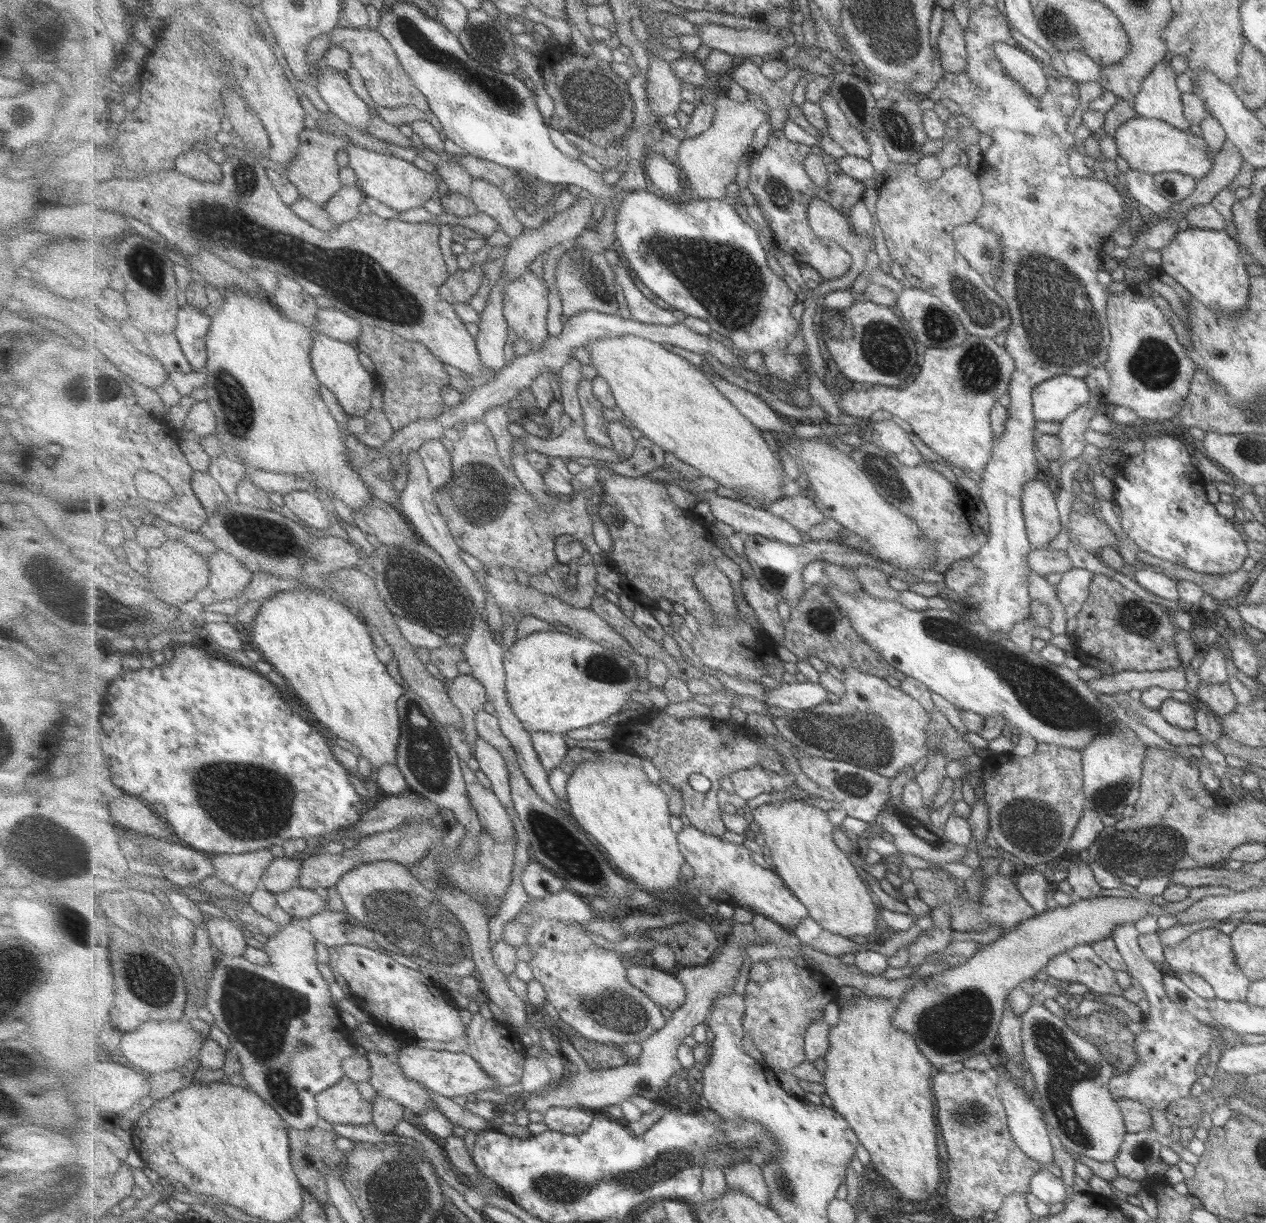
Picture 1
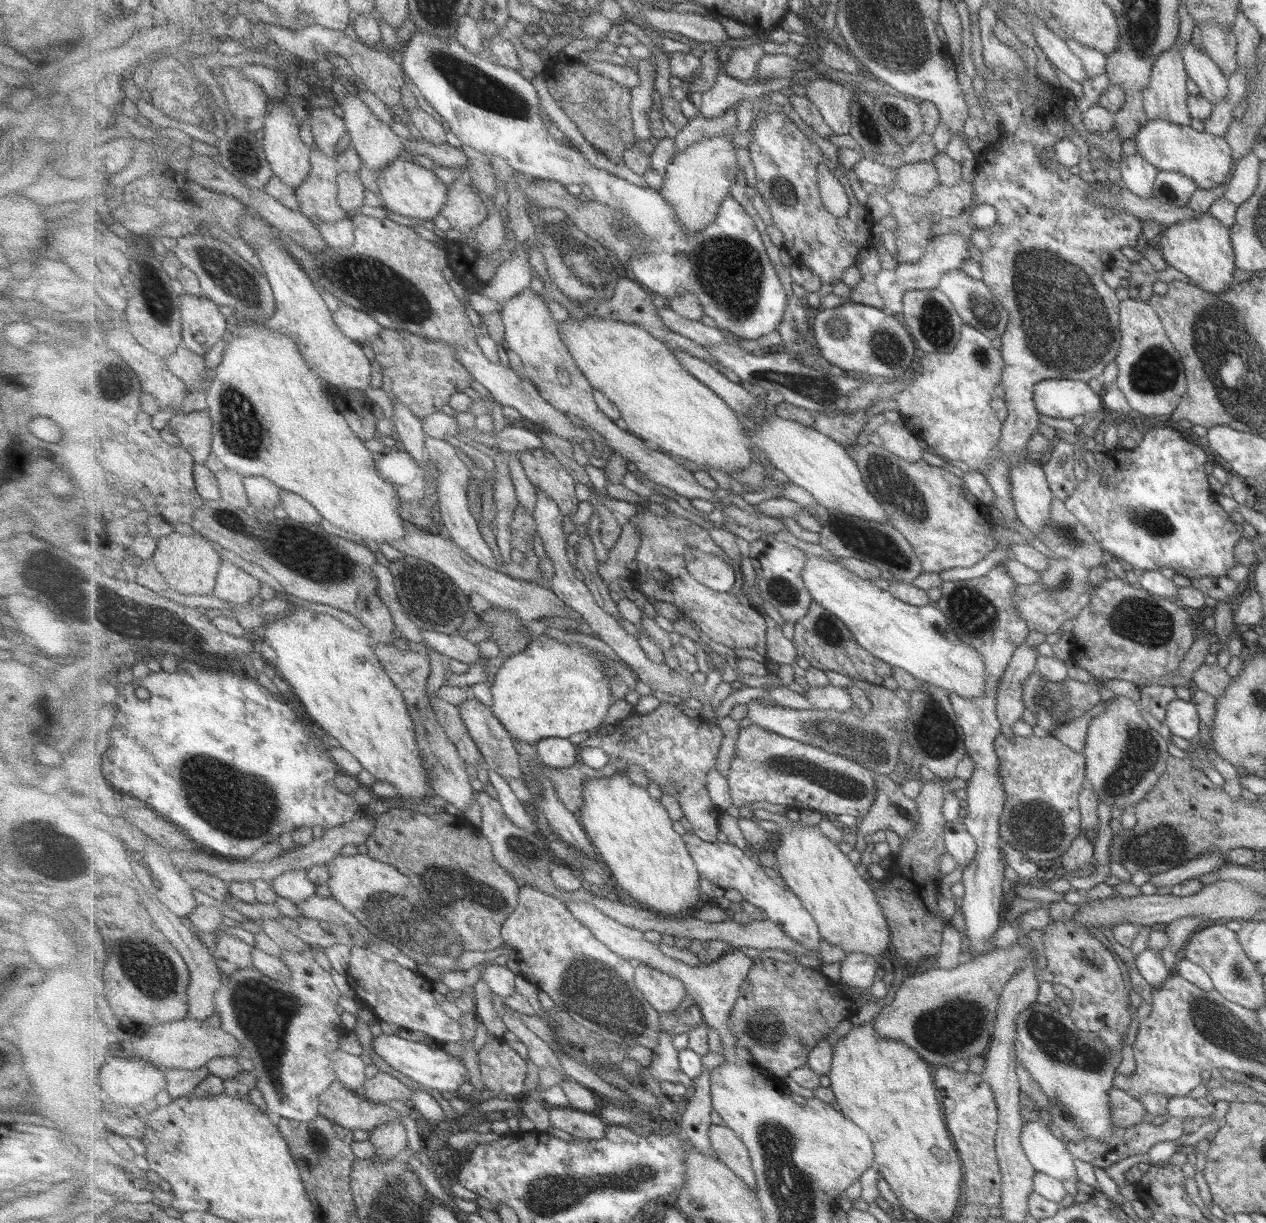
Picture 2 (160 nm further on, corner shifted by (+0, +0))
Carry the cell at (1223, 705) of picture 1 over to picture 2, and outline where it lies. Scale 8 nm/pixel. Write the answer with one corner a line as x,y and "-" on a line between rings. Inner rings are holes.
1201,663
1191,674
1190,688
1201,690
1217,700
1219,696
1223,696
1223,690
1229,686
1230,680
1224,668
1215,663

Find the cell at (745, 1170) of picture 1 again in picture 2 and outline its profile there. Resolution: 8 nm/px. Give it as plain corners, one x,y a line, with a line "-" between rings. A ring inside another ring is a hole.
711,1123
709,1140
717,1160
728,1165
750,1188
757,1189
757,1174
747,1145
727,1125

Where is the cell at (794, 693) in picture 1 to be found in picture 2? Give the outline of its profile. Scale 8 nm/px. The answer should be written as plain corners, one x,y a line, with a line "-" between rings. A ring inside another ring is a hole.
825,686
805,692
805,698
813,704
815,710
829,710
839,713
857,711
853,696
843,687

